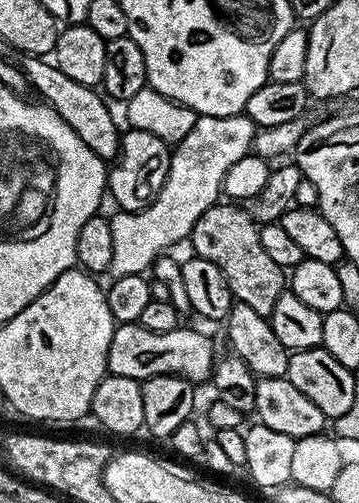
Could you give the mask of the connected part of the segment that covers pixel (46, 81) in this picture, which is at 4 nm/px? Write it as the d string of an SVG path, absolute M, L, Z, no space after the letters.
M23 55L20 67L30 80L31 89L35 93L38 91L42 95L39 97L50 107L55 108L60 114L60 118L64 118L64 122L68 122L68 126L72 126L72 130L76 130L76 138L80 138L80 142L84 142L84 146L88 146L88 150L92 150L92 154L96 154L103 162L113 161L117 157L122 147L120 127L118 128L117 122L114 121L114 116L110 113L109 108L111 105L104 99L101 91L68 78L68 74L64 74L64 70L60 70L49 59L40 56Z

